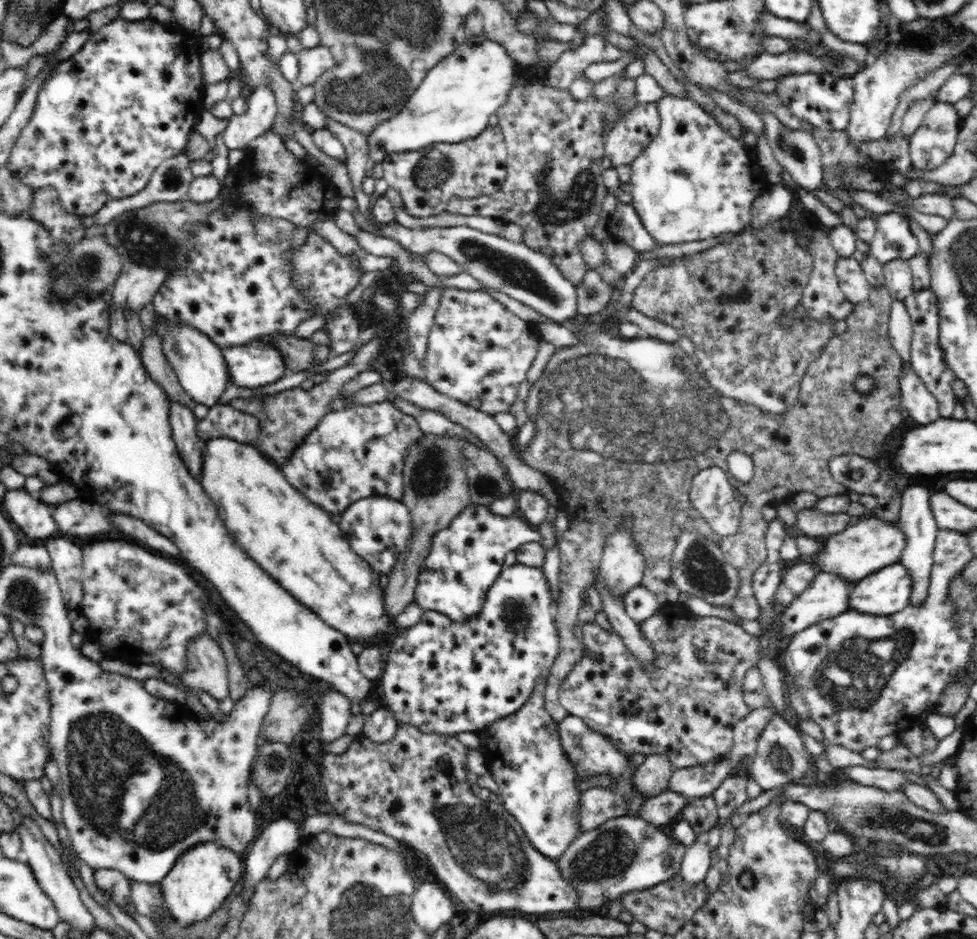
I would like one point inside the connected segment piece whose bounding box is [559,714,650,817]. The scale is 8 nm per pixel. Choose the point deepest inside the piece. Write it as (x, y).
(592, 754)

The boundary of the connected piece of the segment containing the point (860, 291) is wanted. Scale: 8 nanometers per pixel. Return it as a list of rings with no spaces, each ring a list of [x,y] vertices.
[[[854,257],[837,260],[836,276],[840,290],[844,293],[846,300],[854,305],[857,302],[865,301],[871,292],[869,279]]]

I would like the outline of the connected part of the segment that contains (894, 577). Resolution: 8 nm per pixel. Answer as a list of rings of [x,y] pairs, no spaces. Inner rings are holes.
[[[894,563],[857,581],[850,590],[849,610],[887,616],[909,606],[912,577],[902,563]]]

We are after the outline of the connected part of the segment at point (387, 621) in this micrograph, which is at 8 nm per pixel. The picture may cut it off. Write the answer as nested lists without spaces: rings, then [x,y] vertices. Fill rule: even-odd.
[[[214,437],[205,442],[203,456],[198,482],[214,502],[229,535],[245,550],[245,554],[253,558],[300,604],[346,635],[351,644],[358,642],[366,647],[376,644],[385,649],[402,628],[384,611],[386,592],[380,587],[378,575],[366,560],[352,550],[340,528],[332,522],[330,513],[291,486],[281,468],[260,453],[254,444],[241,443],[228,437]]]

